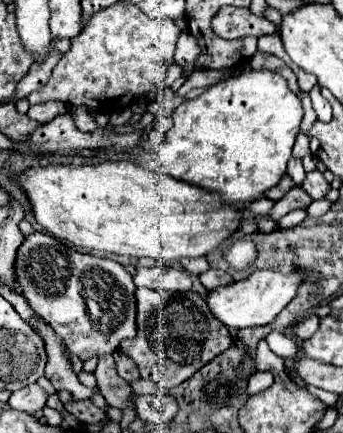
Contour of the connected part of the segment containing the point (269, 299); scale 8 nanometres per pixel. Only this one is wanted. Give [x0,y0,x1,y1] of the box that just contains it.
[204,269,302,331]

